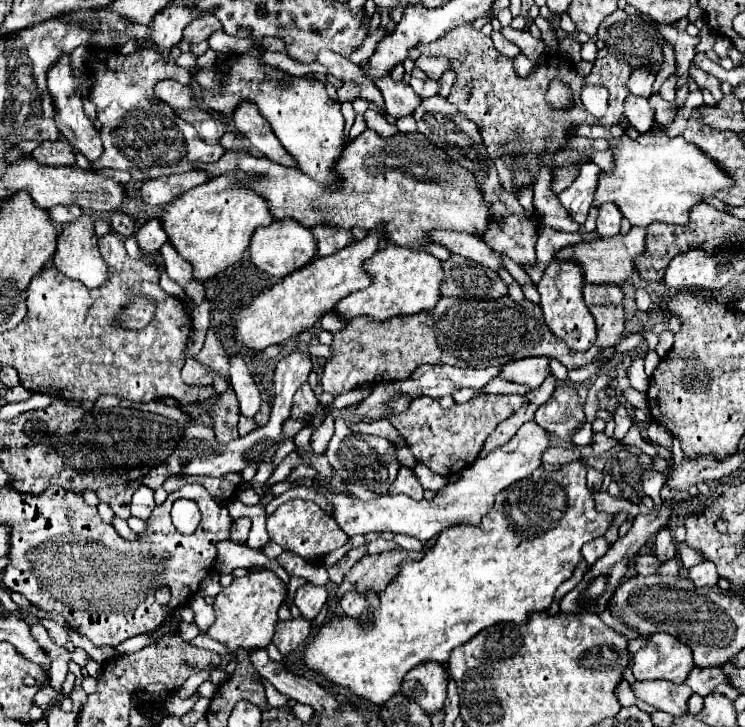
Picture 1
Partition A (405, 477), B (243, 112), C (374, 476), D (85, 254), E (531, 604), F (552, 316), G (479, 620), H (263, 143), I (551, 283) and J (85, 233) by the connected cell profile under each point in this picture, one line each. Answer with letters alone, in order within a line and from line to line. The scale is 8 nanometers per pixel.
A
B H
C
D J
E G
F I

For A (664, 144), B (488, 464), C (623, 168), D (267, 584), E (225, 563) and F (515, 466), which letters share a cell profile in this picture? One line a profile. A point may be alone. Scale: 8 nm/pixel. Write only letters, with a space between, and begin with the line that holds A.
A C
B F
D
E

